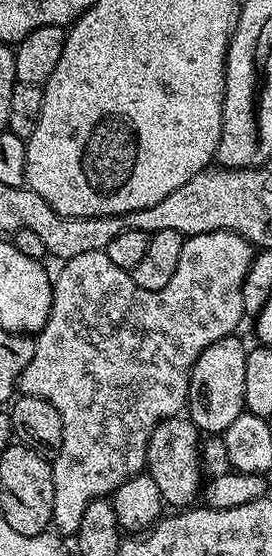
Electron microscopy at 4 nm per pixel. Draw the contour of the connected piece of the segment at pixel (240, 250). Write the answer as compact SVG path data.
M209 231L199 235L191 235L186 239L184 249L180 249L180 265L176 265L176 277L164 285L164 289L153 291L152 289L140 289L136 281L132 281L130 272L112 265L111 259L105 251L93 251L92 253L80 253L80 257L72 257L61 264L62 267L53 276L54 300L48 321L44 329L38 332L34 339L34 352L32 361L24 369L24 373L18 378L17 390L23 395L39 395L46 399L60 413L60 421L64 425L64 441L57 455L53 456L54 488L56 497L52 505L52 523L63 536L77 536L80 529L80 517L84 517L84 509L94 499L113 496L114 491L124 485L132 476L146 471L146 454L148 453L148 441L150 432L154 426L165 419L173 419L178 411L187 406L186 398L190 388L190 367L216 341L220 341L225 335L233 335L239 329L238 322L244 319L242 310L242 286L244 277L252 265L256 251L247 239L243 239L234 231Z

